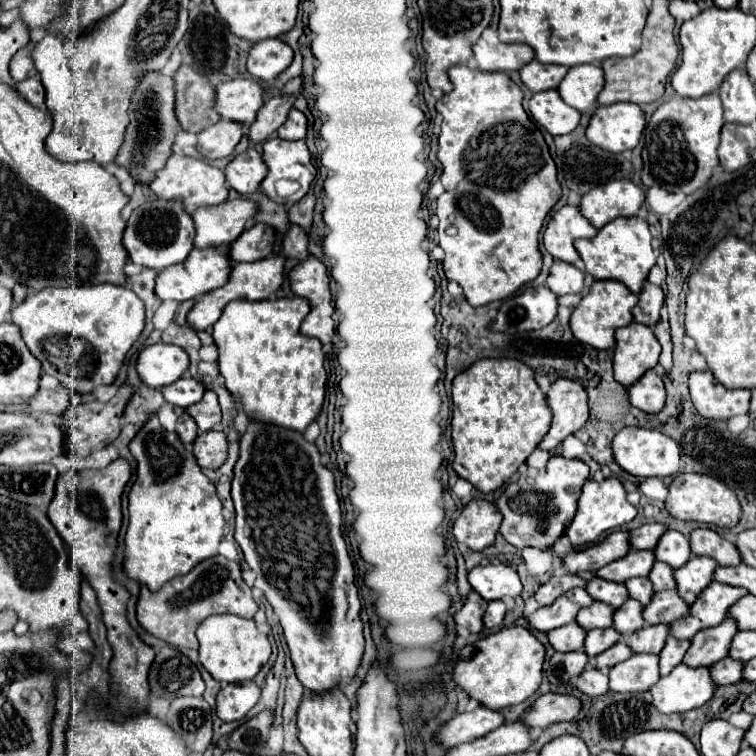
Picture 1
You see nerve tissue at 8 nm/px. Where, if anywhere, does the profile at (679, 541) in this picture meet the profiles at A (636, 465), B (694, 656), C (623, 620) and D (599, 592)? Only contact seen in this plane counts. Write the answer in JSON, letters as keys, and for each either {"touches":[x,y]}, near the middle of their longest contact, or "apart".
{"A":"apart","B":"apart","C":"apart","D":"apart"}

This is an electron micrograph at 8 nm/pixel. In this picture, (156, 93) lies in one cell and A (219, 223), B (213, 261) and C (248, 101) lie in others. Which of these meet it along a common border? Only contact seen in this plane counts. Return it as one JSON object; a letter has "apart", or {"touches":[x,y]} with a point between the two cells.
{"A":"apart","B":"apart","C":"apart"}

